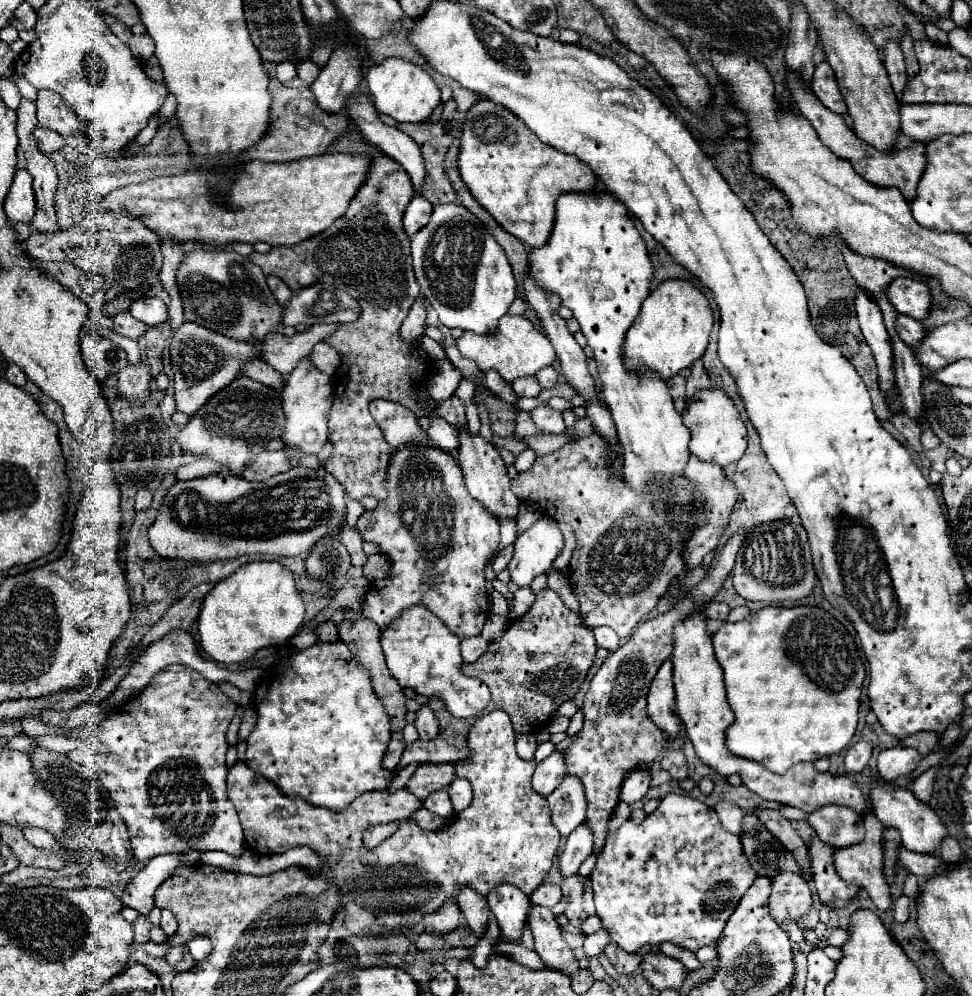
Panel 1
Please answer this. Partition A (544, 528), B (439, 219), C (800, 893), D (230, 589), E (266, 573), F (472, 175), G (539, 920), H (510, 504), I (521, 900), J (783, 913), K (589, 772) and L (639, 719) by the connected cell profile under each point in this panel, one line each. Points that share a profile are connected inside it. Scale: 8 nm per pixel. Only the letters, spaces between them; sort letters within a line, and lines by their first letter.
A
B
C J
D E
F
G
H
I
K L

